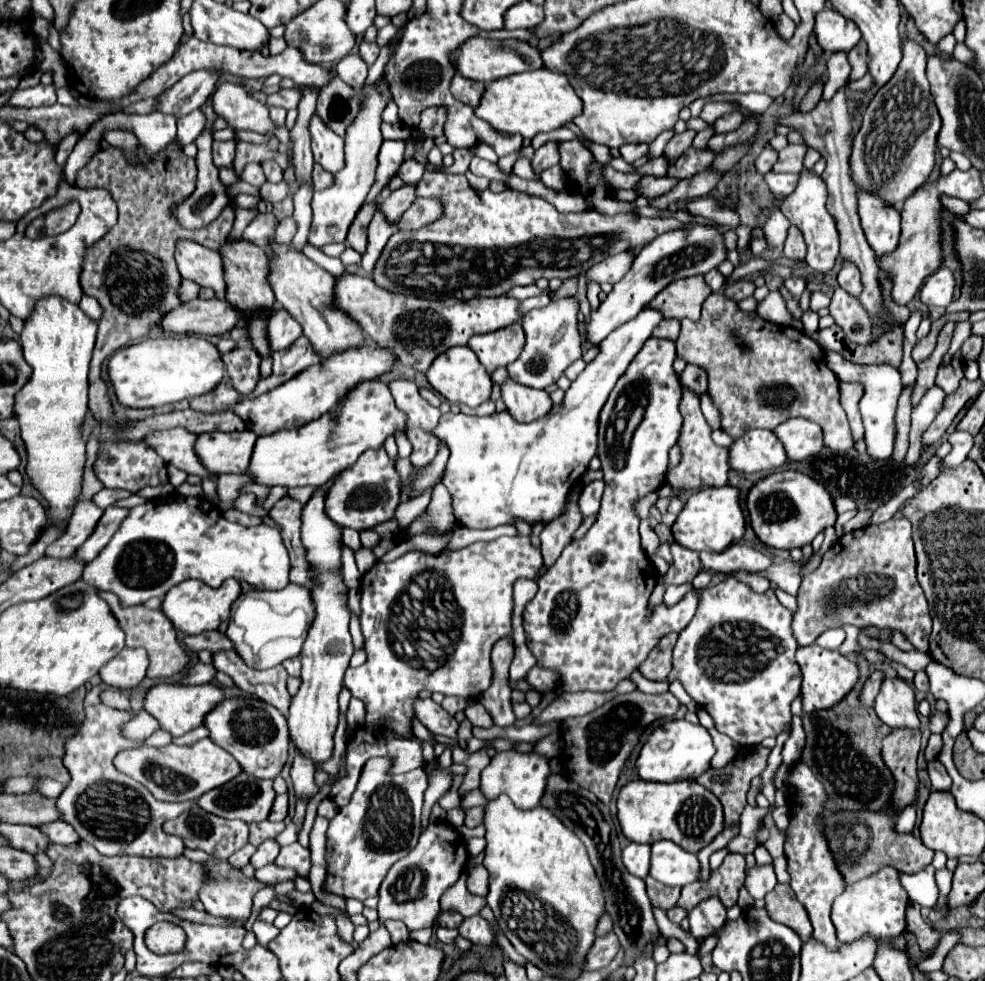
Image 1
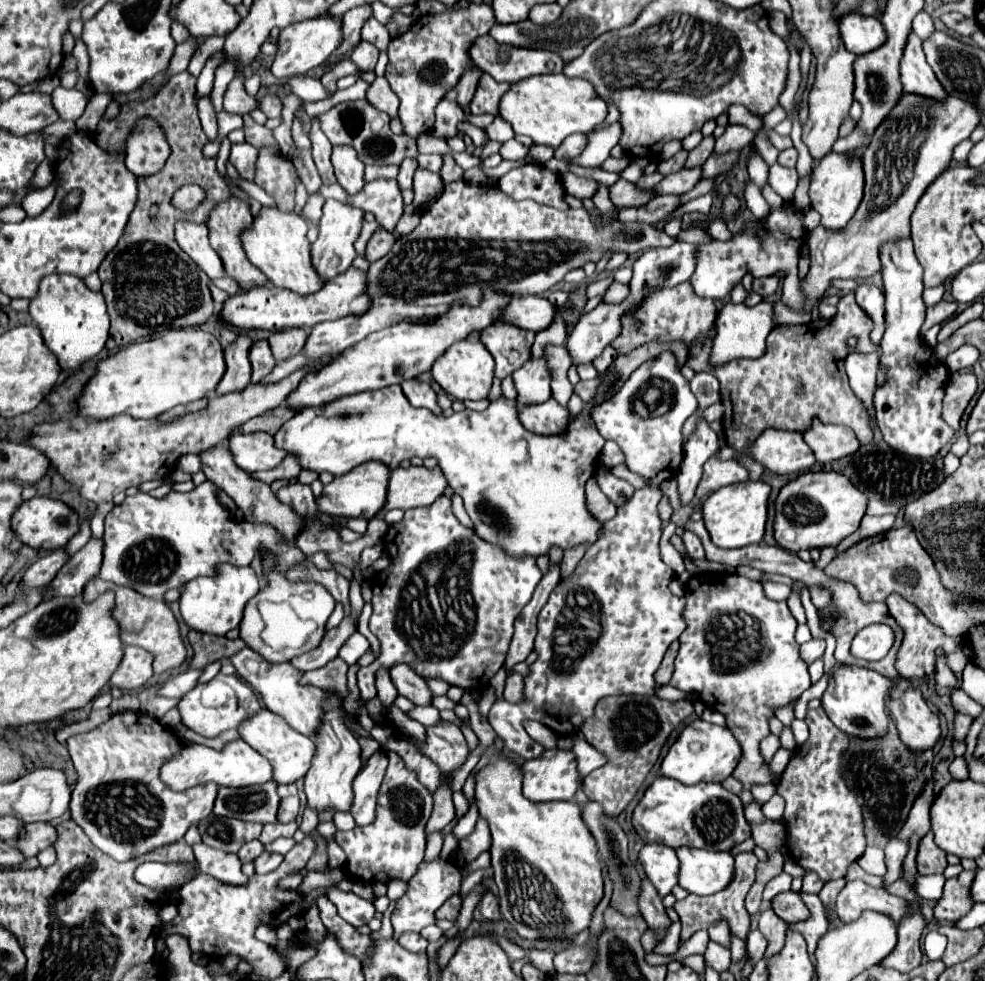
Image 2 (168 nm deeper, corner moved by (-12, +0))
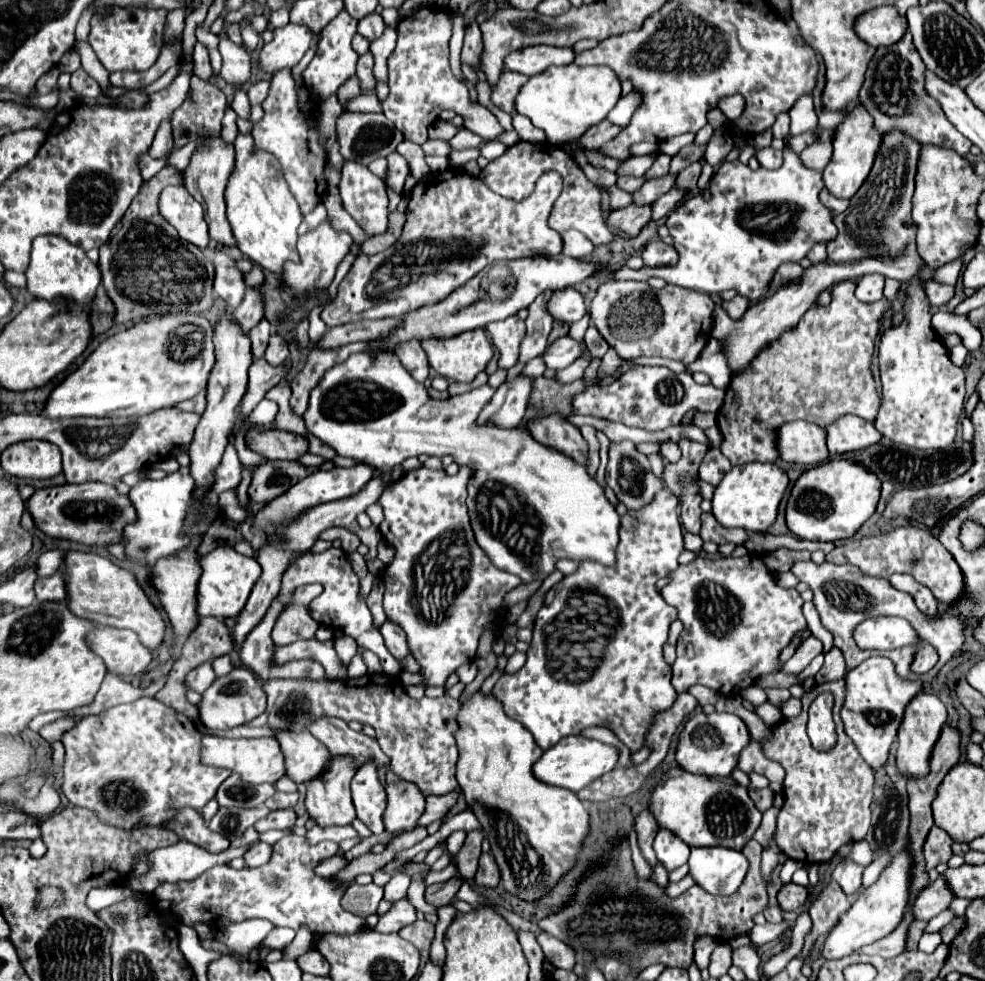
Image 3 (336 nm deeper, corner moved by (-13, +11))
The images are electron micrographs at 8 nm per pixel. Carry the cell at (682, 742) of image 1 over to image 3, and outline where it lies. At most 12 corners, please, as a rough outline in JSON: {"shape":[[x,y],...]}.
{"shape":[[695,714],[677,762],[727,778],[751,742],[735,714]]}

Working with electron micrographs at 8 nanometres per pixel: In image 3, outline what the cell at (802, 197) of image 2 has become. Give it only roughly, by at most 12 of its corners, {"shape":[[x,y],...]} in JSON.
{"shape":[[819,130],[821,140],[799,154],[805,166],[823,170],[833,148],[833,130]]}

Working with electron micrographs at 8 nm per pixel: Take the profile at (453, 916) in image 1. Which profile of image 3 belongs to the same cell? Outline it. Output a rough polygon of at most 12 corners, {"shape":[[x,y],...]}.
{"shape":[[459,876],[425,890],[425,900],[435,908],[455,898],[463,880]]}

